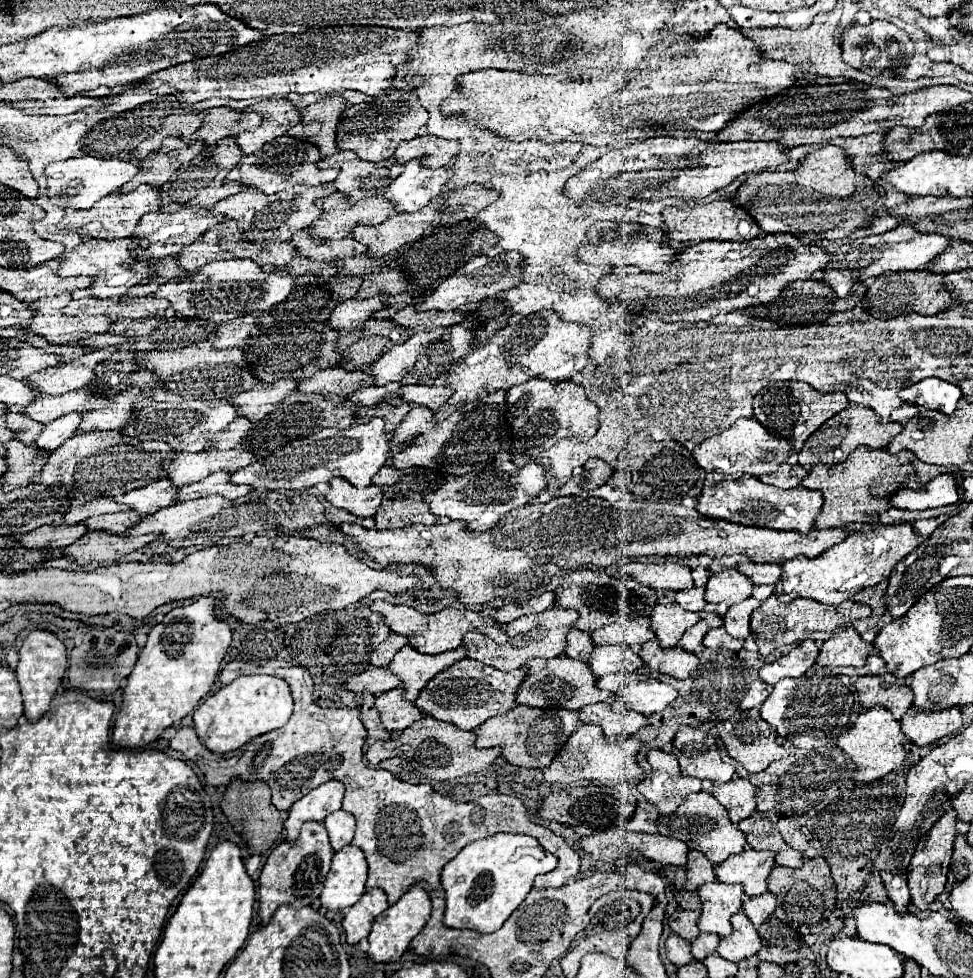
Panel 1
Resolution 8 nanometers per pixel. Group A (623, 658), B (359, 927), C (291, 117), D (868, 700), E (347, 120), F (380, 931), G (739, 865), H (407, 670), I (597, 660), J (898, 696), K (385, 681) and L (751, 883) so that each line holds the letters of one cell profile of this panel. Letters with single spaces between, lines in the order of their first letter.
A I
B
C
D J
E
F
G L
H
K

